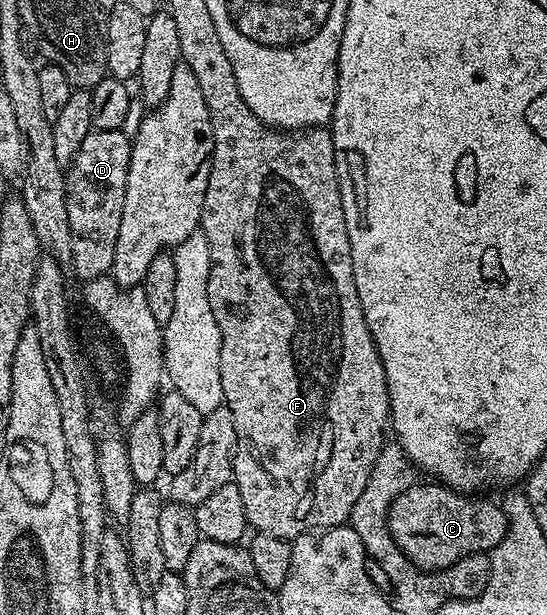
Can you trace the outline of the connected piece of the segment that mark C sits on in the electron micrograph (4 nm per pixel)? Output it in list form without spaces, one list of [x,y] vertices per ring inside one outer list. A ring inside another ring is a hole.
[[[415,481],[408,489],[404,489],[404,493],[400,493],[396,501],[392,501],[388,513],[388,525],[396,545],[400,545],[402,552],[417,567],[424,571],[439,571],[469,555],[492,552],[498,548],[500,541],[504,541],[510,520],[506,518],[505,510],[499,504],[497,507],[490,499],[471,497],[461,491],[454,491],[451,487],[445,487],[437,481],[425,482]]]

